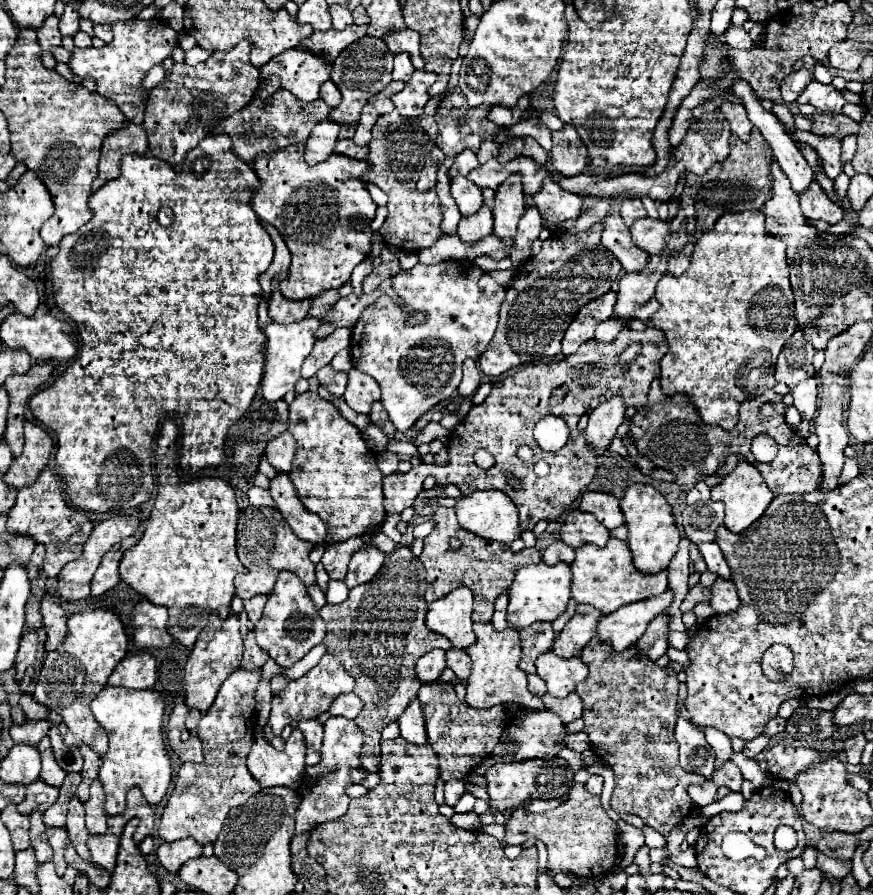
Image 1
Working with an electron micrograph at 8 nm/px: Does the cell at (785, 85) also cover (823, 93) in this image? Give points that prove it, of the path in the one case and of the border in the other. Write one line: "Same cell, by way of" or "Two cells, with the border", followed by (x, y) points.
Two cells, with the border (795, 103), (802, 90), (814, 79)

